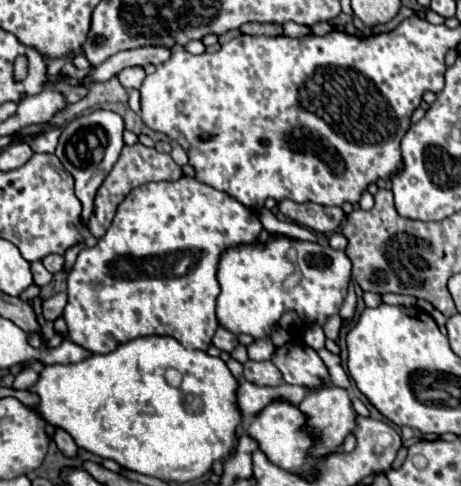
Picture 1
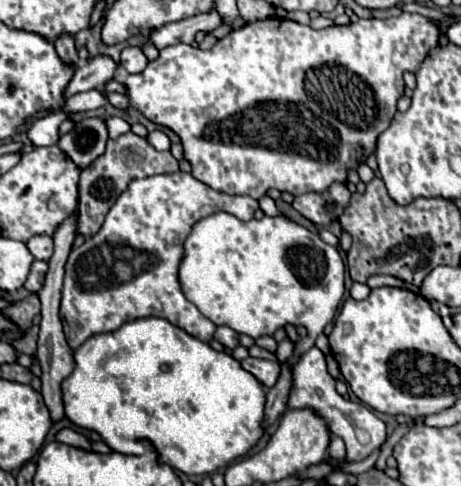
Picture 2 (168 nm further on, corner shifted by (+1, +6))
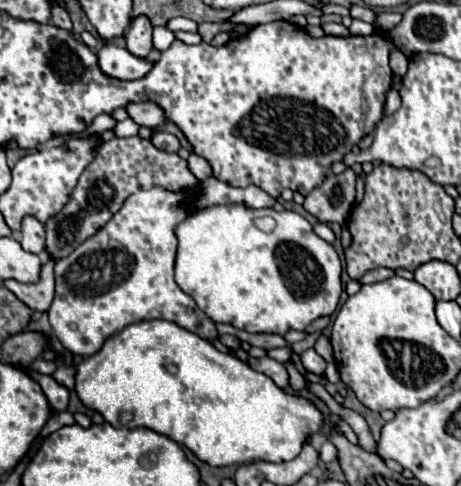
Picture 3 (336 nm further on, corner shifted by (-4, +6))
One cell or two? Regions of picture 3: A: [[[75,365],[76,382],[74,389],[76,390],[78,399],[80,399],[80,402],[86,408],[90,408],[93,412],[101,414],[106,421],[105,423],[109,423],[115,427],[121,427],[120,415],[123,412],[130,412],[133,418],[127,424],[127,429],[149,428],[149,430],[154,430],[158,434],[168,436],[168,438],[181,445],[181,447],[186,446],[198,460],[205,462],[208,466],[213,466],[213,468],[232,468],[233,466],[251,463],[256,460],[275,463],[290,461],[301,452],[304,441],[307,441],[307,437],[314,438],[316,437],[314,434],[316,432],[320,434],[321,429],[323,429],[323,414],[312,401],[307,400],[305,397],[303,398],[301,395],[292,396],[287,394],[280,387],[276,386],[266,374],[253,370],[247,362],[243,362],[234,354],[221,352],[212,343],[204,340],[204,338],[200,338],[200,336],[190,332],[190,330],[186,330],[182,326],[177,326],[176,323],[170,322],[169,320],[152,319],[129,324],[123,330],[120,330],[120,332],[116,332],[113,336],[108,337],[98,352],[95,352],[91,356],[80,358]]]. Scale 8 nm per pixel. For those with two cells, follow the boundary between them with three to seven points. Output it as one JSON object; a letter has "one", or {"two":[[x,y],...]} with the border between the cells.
{"A":"one"}

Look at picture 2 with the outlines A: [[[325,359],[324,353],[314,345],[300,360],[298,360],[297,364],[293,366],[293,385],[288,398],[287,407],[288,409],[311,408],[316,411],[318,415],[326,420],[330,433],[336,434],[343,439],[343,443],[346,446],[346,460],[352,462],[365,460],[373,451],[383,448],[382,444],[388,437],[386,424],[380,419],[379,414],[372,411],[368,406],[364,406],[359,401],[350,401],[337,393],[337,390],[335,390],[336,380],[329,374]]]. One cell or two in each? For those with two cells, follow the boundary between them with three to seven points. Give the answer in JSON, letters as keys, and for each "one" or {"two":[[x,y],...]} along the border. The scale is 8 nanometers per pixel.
{"A":"one"}

